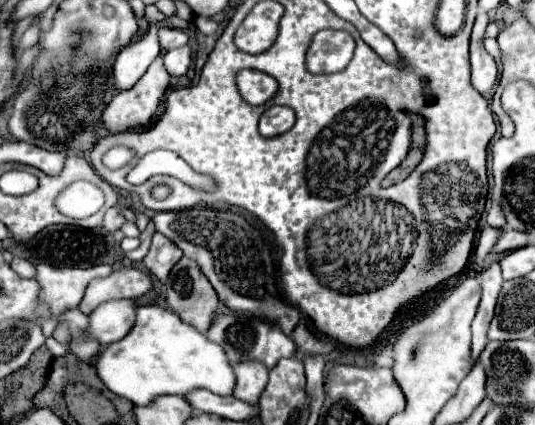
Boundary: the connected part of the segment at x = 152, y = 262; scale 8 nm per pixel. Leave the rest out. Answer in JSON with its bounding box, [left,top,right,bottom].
[142,232,182,282]

